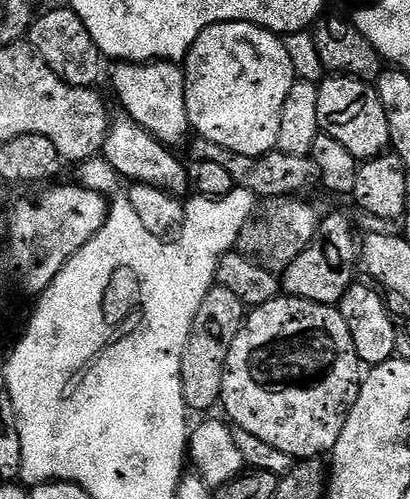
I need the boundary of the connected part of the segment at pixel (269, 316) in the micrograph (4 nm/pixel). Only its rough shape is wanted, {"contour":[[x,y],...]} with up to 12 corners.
{"contour":[[338,306],[246,312],[221,407],[292,460],[326,456],[359,396]]}

